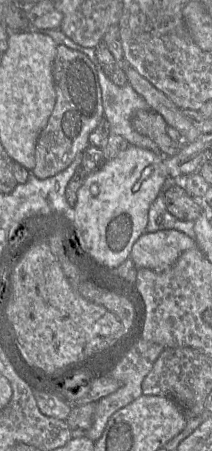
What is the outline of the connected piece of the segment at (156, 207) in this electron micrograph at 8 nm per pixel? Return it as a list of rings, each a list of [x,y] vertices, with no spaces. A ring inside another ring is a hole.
[[[175,178],[169,179],[164,183],[159,195],[150,205],[146,232],[151,233],[159,230],[175,229],[195,239],[195,221],[180,220],[173,216],[166,208],[165,193],[175,184]]]

